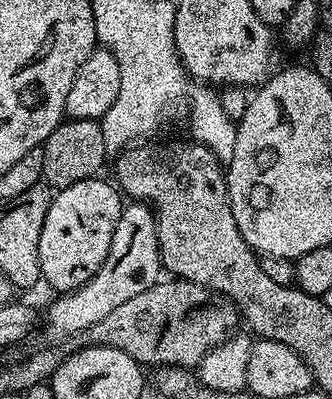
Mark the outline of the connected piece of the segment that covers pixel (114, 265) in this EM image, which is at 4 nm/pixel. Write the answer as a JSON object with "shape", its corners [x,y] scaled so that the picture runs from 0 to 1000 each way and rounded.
{"shape":[[[380,506],[364,521],[364,541],[334,594],[334,624],[322,624],[310,664],[298,664],[292,682],[244,719],[175,737],[148,782],[139,789],[133,782],[130,820],[136,810],[136,840],[148,847],[139,852],[205,855],[232,830],[274,825],[274,815],[310,805],[310,794],[352,767],[395,754],[395,744],[431,734],[431,724],[464,719],[488,689],[473,541],[446,509]]]}

